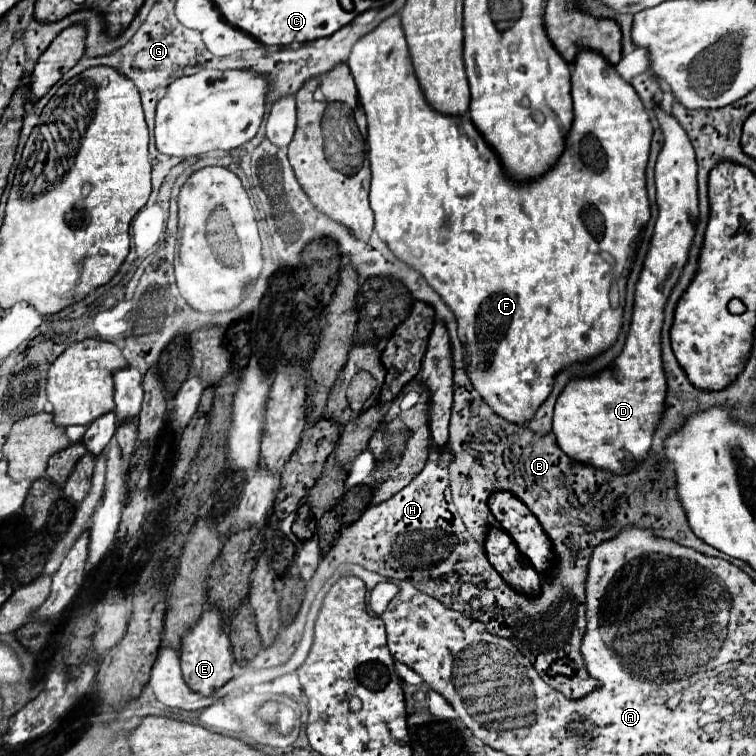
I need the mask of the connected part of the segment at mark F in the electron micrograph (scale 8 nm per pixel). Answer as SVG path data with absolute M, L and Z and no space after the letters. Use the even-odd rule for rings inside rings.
M397 14L387 18L385 22L381 22L373 32L363 36L353 46L353 52L349 58L349 68L355 78L359 100L365 110L367 126L369 126L367 142L369 142L369 164L371 164L371 172L373 172L369 200L371 200L371 208L375 212L377 234L401 262L411 266L415 272L419 272L427 280L427 284L431 284L431 288L443 298L443 302L455 314L457 324L459 324L459 340L461 340L465 352L469 354L463 358L465 372L467 372L473 388L479 392L479 396L483 396L483 400L491 406L491 410L497 416L501 416L503 420L513 422L513 424L527 424L535 416L539 406L551 394L555 376L565 366L571 366L577 362L587 362L587 360L603 354L619 338L619 332L623 326L627 268L631 266L631 258L635 252L635 240L637 240L641 228L651 218L651 208L649 208L649 198L647 198L647 188L645 188L645 180L647 180L645 168L647 168L651 138L653 138L651 116L645 110L635 88L631 84L627 84L615 72L615 68L607 68L607 64L603 64L603 60L599 60L599 56L595 56L595 52L583 52L583 56L579 56L579 64L575 64L575 70L571 72L571 84L573 84L571 94L573 94L575 122L573 122L573 128L567 136L567 146L565 146L563 156L537 182L515 184L505 176L499 158L487 146L483 136L473 128L473 122L469 120L469 116L443 116L443 114L435 112L433 108L429 108L429 104L423 98L423 92L419 88L419 82L415 78L409 50L405 44L405 34L403 34L401 20ZM613 284L617 284L619 296L621 296L621 308L617 308L617 310L611 308L611 302L609 302L609 290Z

